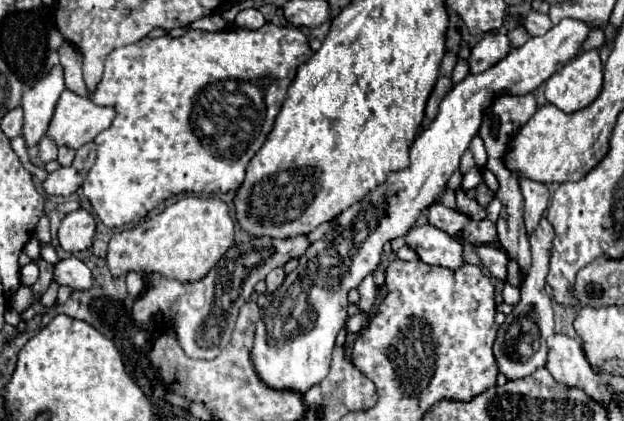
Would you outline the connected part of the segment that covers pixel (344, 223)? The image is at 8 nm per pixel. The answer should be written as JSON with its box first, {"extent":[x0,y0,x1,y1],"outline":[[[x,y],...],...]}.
{"extent":[251,18,593,394],"outline":[[[563,18],[547,34],[533,36],[523,46],[513,48],[493,68],[477,76],[469,74],[451,88],[439,104],[435,120],[415,138],[411,146],[411,164],[405,170],[389,174],[383,186],[341,212],[331,222],[325,236],[307,248],[299,258],[299,266],[287,274],[277,292],[269,294],[267,304],[261,308],[261,318],[257,320],[255,346],[251,350],[255,370],[267,386],[305,394],[327,376],[335,338],[349,318],[347,292],[377,270],[383,244],[405,236],[419,214],[445,190],[449,176],[459,168],[461,154],[469,148],[469,142],[481,126],[483,110],[501,92],[519,96],[533,92],[551,74],[581,54],[581,46],[591,30],[593,26],[581,20]]]}

